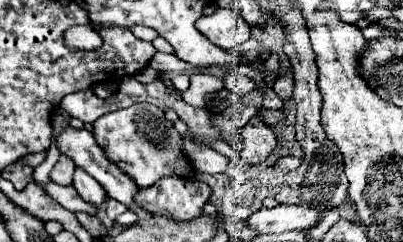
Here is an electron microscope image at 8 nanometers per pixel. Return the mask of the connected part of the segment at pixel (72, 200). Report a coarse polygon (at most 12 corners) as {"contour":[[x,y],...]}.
{"contour":[[51,181],[47,191],[59,205],[73,213],[95,209],[77,195],[73,185]]}

